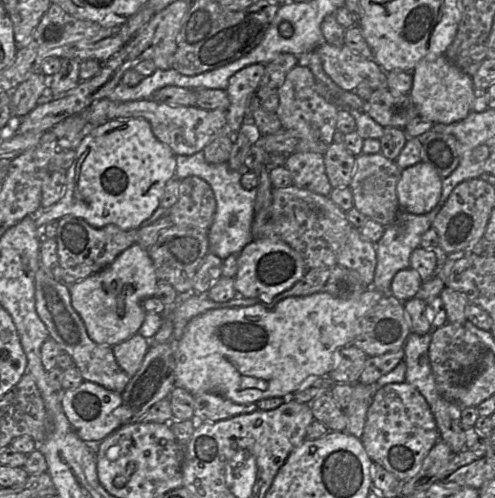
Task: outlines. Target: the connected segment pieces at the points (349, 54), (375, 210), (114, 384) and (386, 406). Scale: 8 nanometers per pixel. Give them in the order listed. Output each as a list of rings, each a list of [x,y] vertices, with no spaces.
[[[319,45],[315,52],[327,76],[342,90],[352,91],[359,85],[368,85],[373,90],[387,89],[387,72],[373,59],[367,59],[346,45]]]
[[[361,153],[356,156],[355,170],[349,185],[354,207],[368,219],[374,220],[384,227],[391,225],[400,211],[396,185],[401,171],[395,160],[389,160],[381,153]]]
[[[40,255],[40,265],[36,271],[36,274],[35,274],[35,306],[36,306],[36,310],[37,310],[39,317],[41,318],[41,320],[43,321],[43,323],[47,327],[47,330],[49,332],[49,337],[54,339],[60,345],[61,349],[63,351],[67,352],[73,358],[75,366],[80,370],[84,381],[89,381],[89,382],[99,384],[107,390],[113,391],[118,394],[122,394],[131,378],[126,374],[126,372],[117,363],[117,360],[116,360],[114,353],[113,353],[113,346],[102,346],[102,345],[97,344],[96,342],[94,342],[93,340],[90,339],[82,318],[80,317],[80,315],[77,313],[77,311],[72,306],[71,294],[70,294],[70,290],[69,290],[68,286],[66,284],[64,284],[63,282],[56,280],[53,277],[51,272],[42,264],[41,255]]]
[[[402,382],[377,389],[361,437],[373,463],[378,463],[401,482],[405,482],[419,472],[425,457],[439,440],[440,433],[431,408],[414,386]]]

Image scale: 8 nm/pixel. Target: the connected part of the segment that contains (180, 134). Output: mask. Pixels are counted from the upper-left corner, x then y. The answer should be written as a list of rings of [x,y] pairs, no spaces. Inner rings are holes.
[[[103,98],[79,113],[85,120],[83,137],[97,126],[118,118],[144,118],[152,128],[156,138],[167,145],[175,155],[193,155],[202,151],[207,144],[227,131],[226,111],[206,110],[198,106],[169,105],[142,99],[128,102],[115,102]]]

